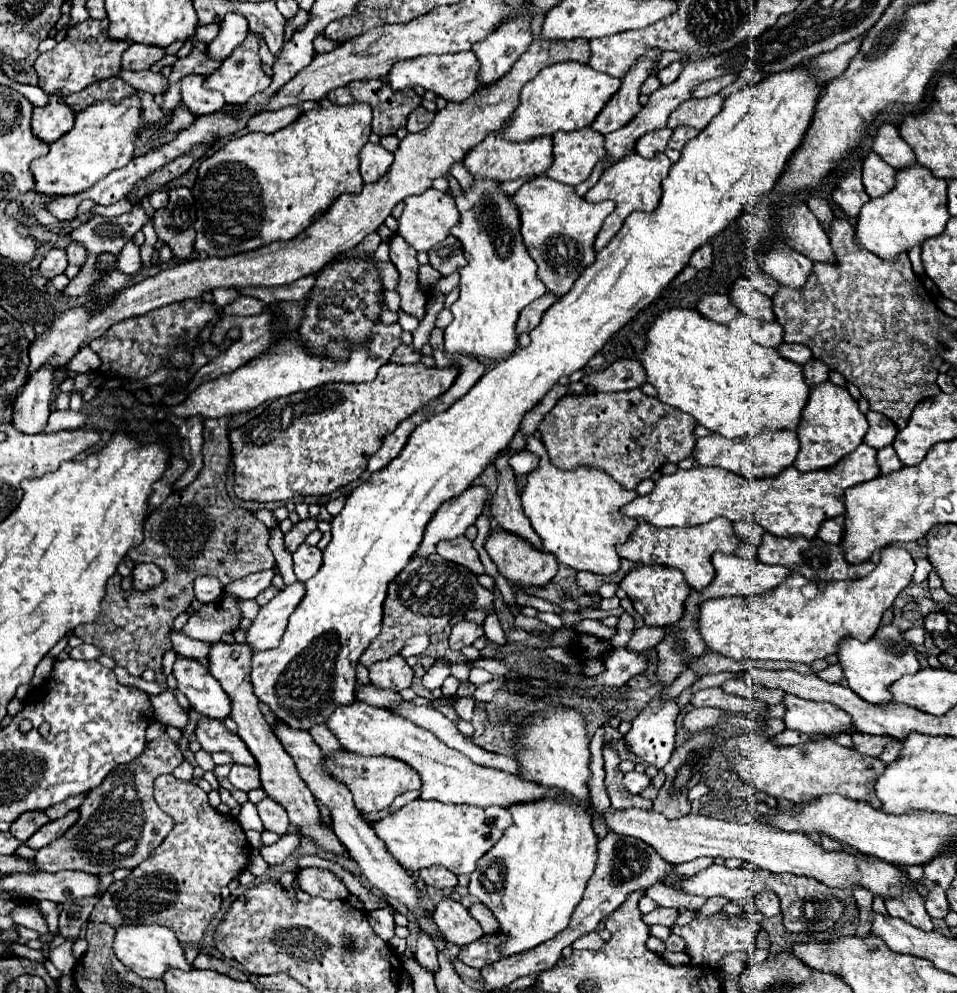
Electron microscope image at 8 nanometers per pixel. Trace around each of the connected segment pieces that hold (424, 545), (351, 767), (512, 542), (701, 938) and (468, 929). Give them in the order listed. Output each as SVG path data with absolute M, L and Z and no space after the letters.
M471 486L463 496L441 504L431 516L423 540L415 552L415 556L431 556L435 554L435 546L441 540L453 540L465 534L465 530L475 524L477 516L483 512L483 504L487 498L487 490L483 486Z
M347 750L335 752L333 758L325 758L325 766L331 774L335 774L353 794L355 806L359 812L377 812L387 808L399 794L407 790L419 790L421 788L421 776L417 772L411 772L407 764L399 764L399 760L387 760L385 756L355 756Z
M493 532L485 542L485 550L499 574L519 588L545 586L557 574L557 560L553 554L535 552L531 544L523 544L515 540L515 536L507 536L507 532Z
M717 912L711 914L707 918L695 914L695 918L685 924L685 926L671 926L671 932L681 936L687 942L687 950L691 954L691 964L699 964L699 966L709 966L715 968L717 962L731 952L753 952L755 950L755 938L759 932L759 922L747 918L747 916L729 916L725 912Z
M443 898L439 902L433 912L433 920L441 930L443 938L457 946L471 944L473 940L483 936L479 922L469 914L469 910L461 902L453 902L449 898Z

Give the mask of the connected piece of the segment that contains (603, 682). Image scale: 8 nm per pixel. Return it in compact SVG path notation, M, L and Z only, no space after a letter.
M617 649L609 651L604 659L606 669L595 677L588 677L585 686L621 686L627 684L633 676L643 674L647 670L647 656Z

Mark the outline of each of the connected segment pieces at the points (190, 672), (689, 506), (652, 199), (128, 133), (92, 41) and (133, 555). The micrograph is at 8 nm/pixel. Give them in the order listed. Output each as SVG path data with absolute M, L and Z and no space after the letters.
M177 658L173 664L173 676L177 688L187 696L193 710L207 718L225 720L231 712L231 700L223 692L221 684L207 672L199 660Z
M861 444L855 452L831 468L799 472L795 466L789 466L779 476L761 480L747 480L739 474L705 466L677 470L671 476L661 476L649 494L637 496L633 502L621 506L621 514L643 518L657 528L699 526L721 516L731 522L757 522L773 536L813 538L823 520L841 516L845 512L843 492L847 488L879 476L875 454L877 450Z
M633 152L631 156L627 156L627 160L621 160L619 164L611 166L607 172L603 172L599 182L583 196L589 202L599 202L599 200L613 200L615 202L615 210L605 218L605 224L603 224L601 232L597 234L597 240L595 240L595 250L597 252L611 242L611 238L619 232L619 228L623 226L625 218L631 212L635 212L635 210L651 212L651 210L655 210L659 206L661 180L667 176L669 168L671 168L671 160L663 152L659 156L655 156L653 160L643 160Z
M135 96L123 104L105 102L85 108L75 116L75 126L49 146L49 154L31 162L29 170L35 180L33 190L45 196L67 196L91 188L91 184L109 172L129 164L135 150L131 140L135 140L139 130L141 116L139 100L135 100Z
M89 18L89 20L73 26L67 32L67 38L61 40L53 50L39 54L35 60L35 68L39 72L37 74L39 88L45 94L61 92L63 96L69 96L73 92L81 92L83 88L87 88L93 82L117 76L121 72L121 68L119 68L121 54L129 48L129 44L125 40L121 40L121 42L111 40L107 35L108 26L108 19L93 20L93 18Z
M203 420L203 468L195 482L189 484L187 490L179 490L171 494L157 510L153 510L143 526L143 542L127 552L131 560L143 560L153 562L163 570L163 584L139 592L139 590L127 590L121 592L121 588L107 588L105 600L101 604L101 614L95 622L81 624L73 630L75 636L83 638L85 642L97 644L105 656L111 656L117 666L125 668L131 676L141 676L147 668L155 670L157 678L163 676L159 672L161 658L165 652L173 650L173 644L169 640L169 632L173 626L173 620L185 612L193 600L193 580L197 576L215 576L221 580L221 584L235 582L251 572L263 572L275 566L273 552L269 548L269 530L263 522L259 522L249 510L235 506L225 490L227 480L227 466L229 466L229 438L227 438L227 420Z

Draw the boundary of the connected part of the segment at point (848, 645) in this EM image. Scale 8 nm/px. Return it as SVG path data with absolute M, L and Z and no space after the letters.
M889 624L889 626L881 628L869 642L859 642L859 640L855 640L855 638L845 638L845 640L841 640L837 656L839 656L839 664L843 666L843 672L845 672L845 678L847 678L847 682L849 682L849 688L851 688L861 700L865 700L865 702L869 702L869 704L891 704L891 702L895 702L895 700L893 700L893 694L887 692L887 690L889 690L889 686L891 686L895 680L899 680L901 676L905 676L905 674L915 674L915 672L919 670L919 660L917 660L917 654L915 654L915 648L911 646L911 642L923 644L923 634L925 634L925 628L921 628L921 626L903 632L903 630L895 628L893 624Z

